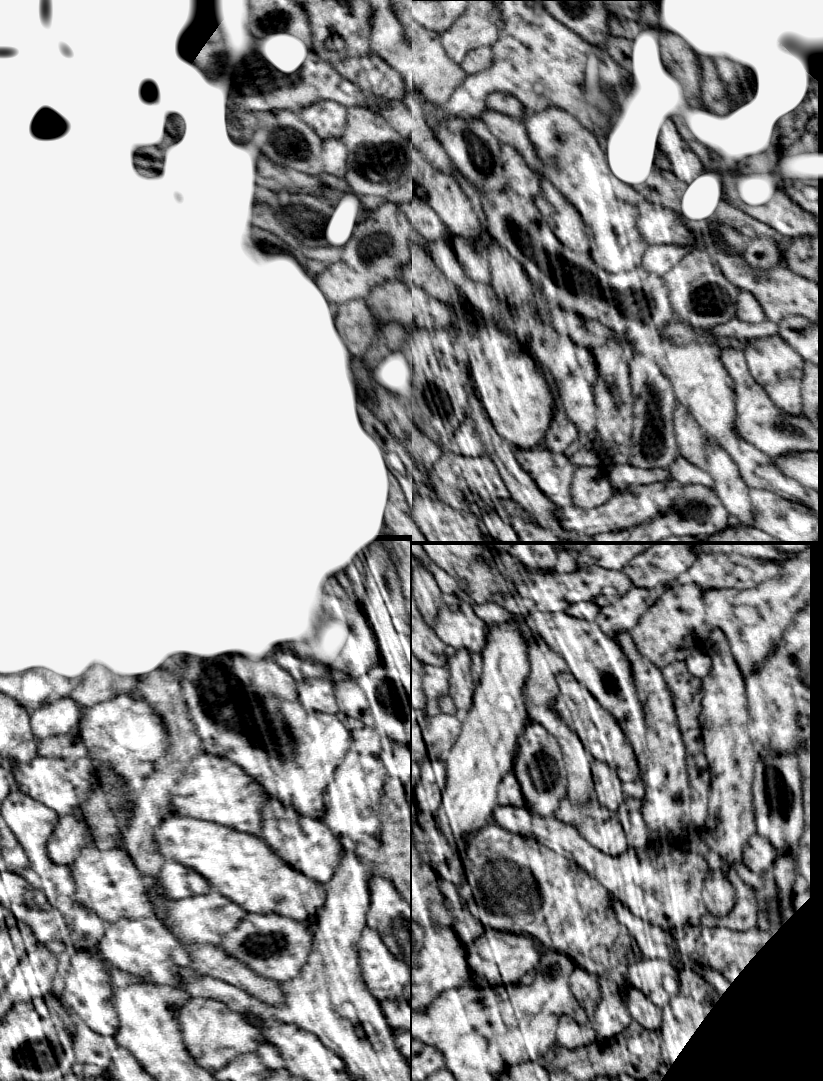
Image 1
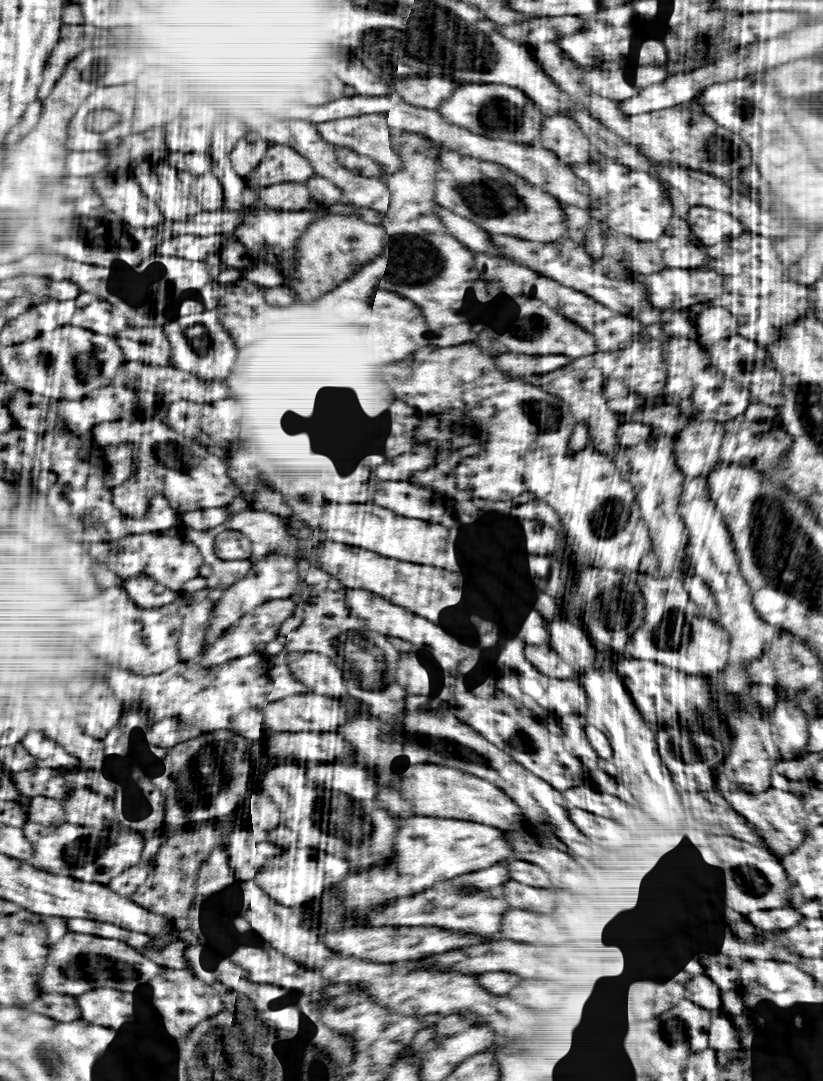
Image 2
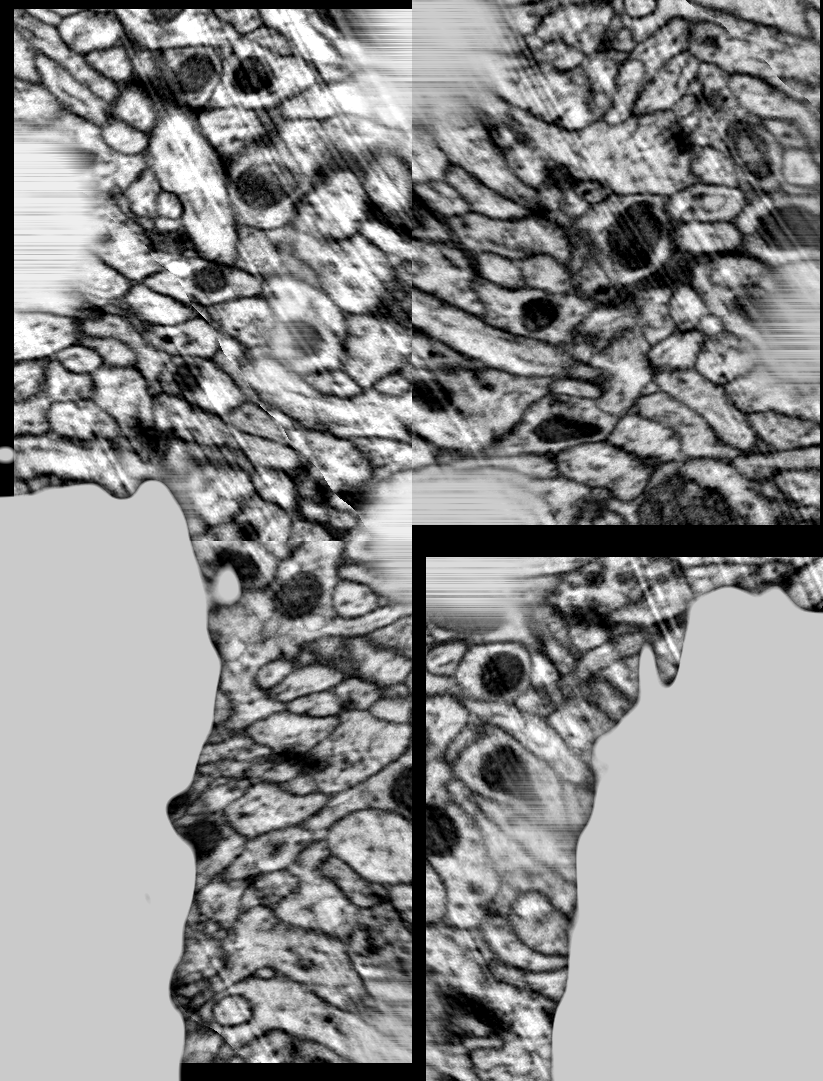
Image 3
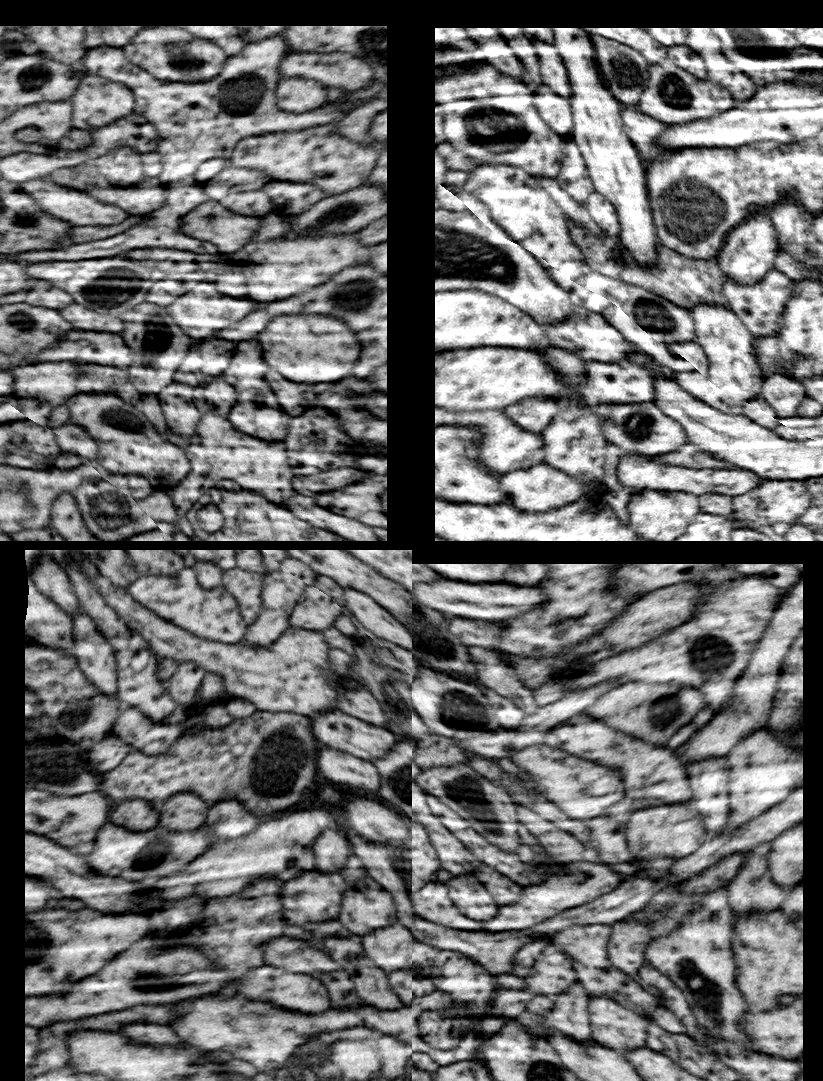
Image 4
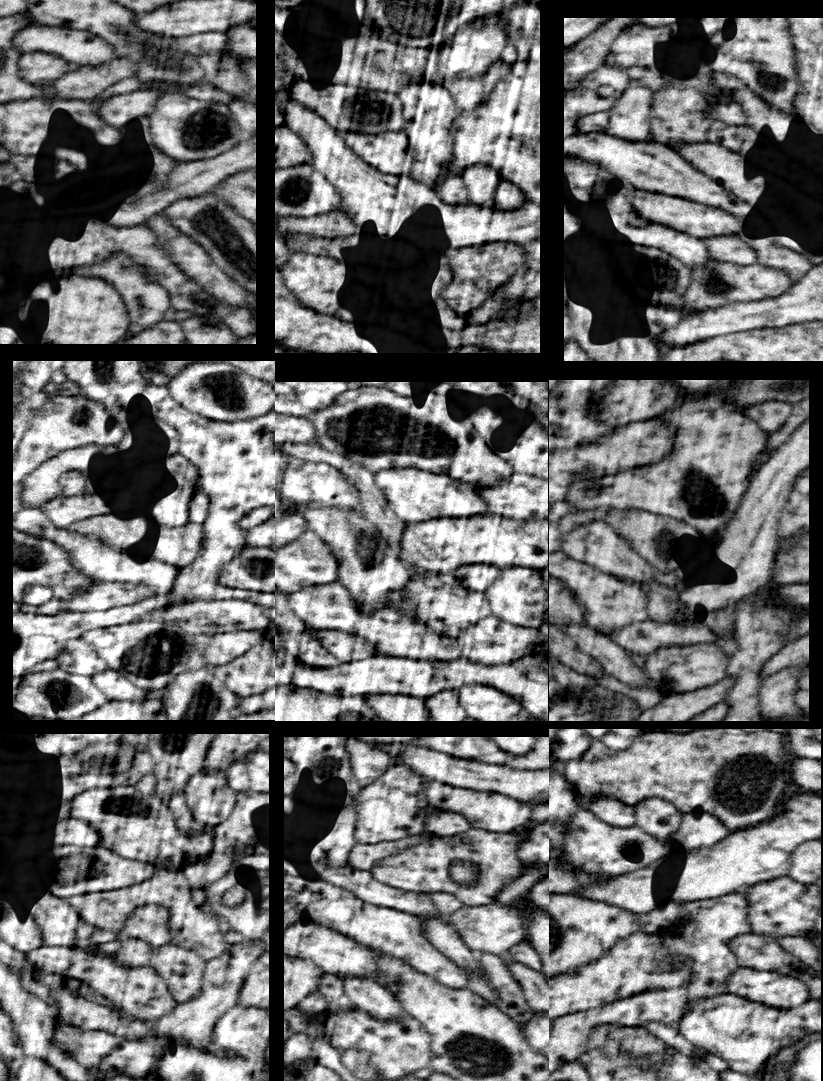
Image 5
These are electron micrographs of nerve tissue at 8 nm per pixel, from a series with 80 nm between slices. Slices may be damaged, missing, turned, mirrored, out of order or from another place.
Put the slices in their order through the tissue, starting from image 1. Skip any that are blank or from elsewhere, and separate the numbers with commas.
1, 5, 4, 3, 2

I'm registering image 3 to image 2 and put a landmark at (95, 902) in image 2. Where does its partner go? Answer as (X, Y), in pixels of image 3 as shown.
(565, 362)

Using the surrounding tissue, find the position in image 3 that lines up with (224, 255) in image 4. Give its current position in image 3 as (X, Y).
(288, 758)

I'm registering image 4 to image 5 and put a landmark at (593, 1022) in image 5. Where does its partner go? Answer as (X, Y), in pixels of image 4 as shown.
(77, 1034)

